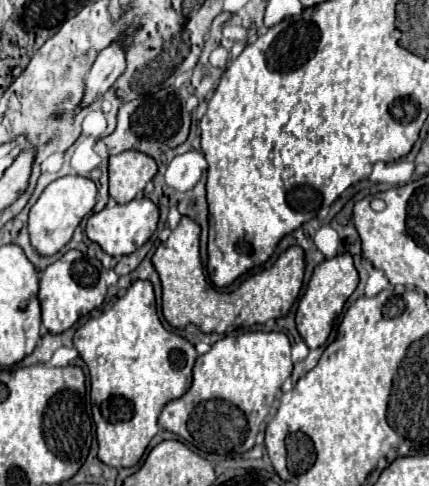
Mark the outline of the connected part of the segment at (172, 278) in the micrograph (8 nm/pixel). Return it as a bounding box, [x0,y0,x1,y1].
[152,217,306,333]

